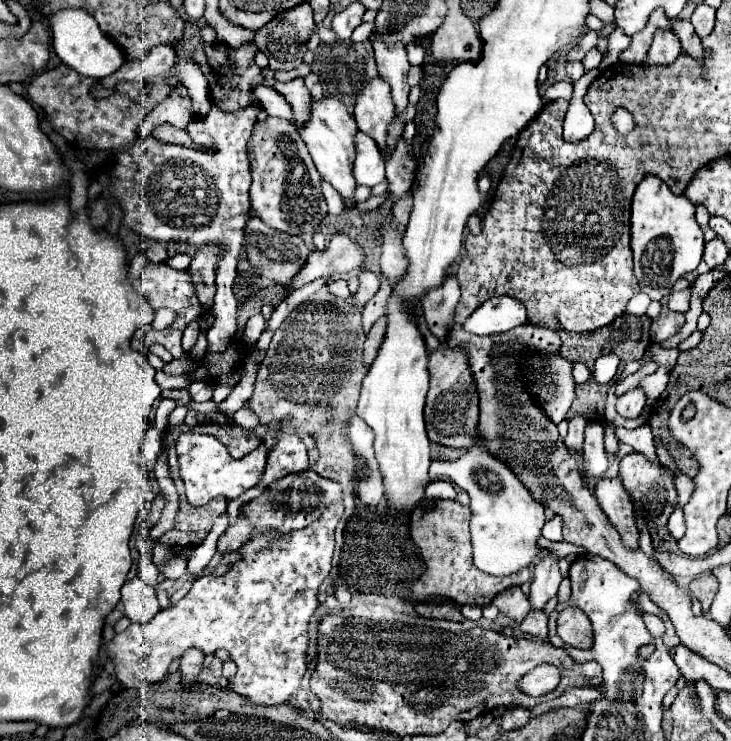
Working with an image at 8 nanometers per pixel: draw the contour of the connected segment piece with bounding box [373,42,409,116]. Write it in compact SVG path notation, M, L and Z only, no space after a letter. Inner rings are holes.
M373 42L373 50L375 50L379 76L391 86L395 110L399 116L403 116L403 112L409 104L409 84L407 84L409 62L407 62L407 54L405 54L405 46L399 44L395 48L387 48L385 44Z

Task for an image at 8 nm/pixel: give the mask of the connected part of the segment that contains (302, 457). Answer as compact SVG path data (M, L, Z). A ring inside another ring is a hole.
M277 432L275 446L269 450L267 468L265 468L265 476L262 481L239 498L228 501L226 513L229 526L234 525L239 519L242 504L261 495L271 482L281 480L287 474L299 474L305 470L309 470L309 454L307 454L303 440L287 432Z

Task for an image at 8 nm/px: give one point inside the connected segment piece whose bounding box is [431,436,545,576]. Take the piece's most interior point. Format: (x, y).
(506, 523)

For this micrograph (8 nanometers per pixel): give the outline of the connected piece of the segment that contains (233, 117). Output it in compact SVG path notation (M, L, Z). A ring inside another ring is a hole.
M155 46L145 58L141 60L129 60L125 62L115 74L103 78L103 80L95 80L95 78L87 78L81 76L79 72L75 72L71 66L61 64L59 68L47 70L39 76L35 76L27 88L31 100L35 104L39 104L45 112L45 116L51 120L53 128L67 140L67 142L75 142L79 148L91 148L91 150L113 150L115 158L109 164L109 168L97 172L97 176L93 178L91 184L91 176L89 176L89 186L87 186L87 196L89 196L89 220L95 228L103 228L109 220L111 220L111 212L109 212L109 204L117 202L117 206L123 212L121 222L131 228L137 230L145 236L149 236L151 240L157 242L185 242L189 246L195 248L203 248L203 246L219 246L221 248L221 256L217 262L217 294L215 294L215 306L213 306L213 326L207 332L207 350L209 352L223 352L227 342L231 340L231 336L237 332L237 298L233 294L233 280L237 276L237 262L243 250L243 226L251 214L251 204L249 204L249 184L251 184L251 176L249 176L249 162L247 162L247 140L251 136L253 124L257 122L257 114L261 112L259 104L249 104L245 108L227 112L223 110L215 100L211 100L209 104L209 112L205 116L193 114L191 122L187 124L185 132L189 134L191 142L195 146L207 146L213 144L215 150L195 150L195 148L185 148L185 146L177 146L177 144L165 144L153 136L147 138L139 138L137 136L137 128L143 120L145 114L149 114L157 104L161 104L163 100L167 100L173 92L173 86L169 84L169 74L171 68L175 64L175 50L171 46ZM117 82L147 82L149 84L149 96L145 98L145 102L131 102L129 98L123 96L109 96L103 100L97 100L91 96L91 86L99 83L105 87L115 87Z

